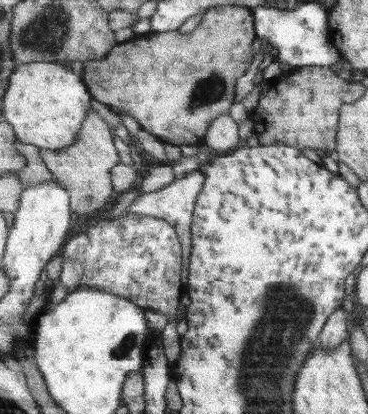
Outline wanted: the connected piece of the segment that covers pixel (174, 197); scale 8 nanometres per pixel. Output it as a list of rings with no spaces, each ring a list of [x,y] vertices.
[[[203,169],[192,171],[181,179],[175,179],[174,182],[167,185],[165,188],[135,198],[127,208],[127,211],[123,212],[123,214],[143,214],[144,216],[163,218],[165,221],[175,226],[175,229],[178,231],[181,249],[183,249],[183,273],[181,273],[181,281],[183,281],[184,285],[187,283],[190,274],[191,251],[193,251],[191,237],[194,235],[192,232],[194,209],[196,208],[196,203],[198,203],[200,193],[202,193],[203,186],[206,185],[206,180],[207,177]]]

